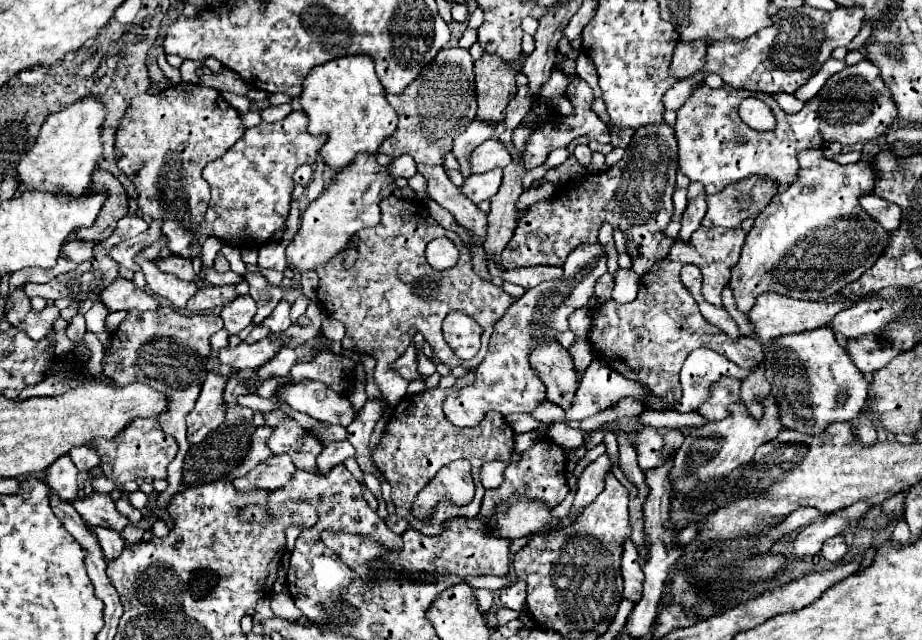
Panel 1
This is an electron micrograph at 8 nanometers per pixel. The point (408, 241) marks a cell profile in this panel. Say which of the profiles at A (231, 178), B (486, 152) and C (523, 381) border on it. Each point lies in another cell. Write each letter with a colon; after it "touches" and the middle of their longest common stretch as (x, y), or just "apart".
A: apart
B: apart
C: touches (492, 333)

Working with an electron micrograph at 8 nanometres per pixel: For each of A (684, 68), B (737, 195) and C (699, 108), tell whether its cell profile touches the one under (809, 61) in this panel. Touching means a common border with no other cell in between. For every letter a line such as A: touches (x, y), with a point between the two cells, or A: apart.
A: touches (698, 69)
B: apart
C: touches (739, 88)

